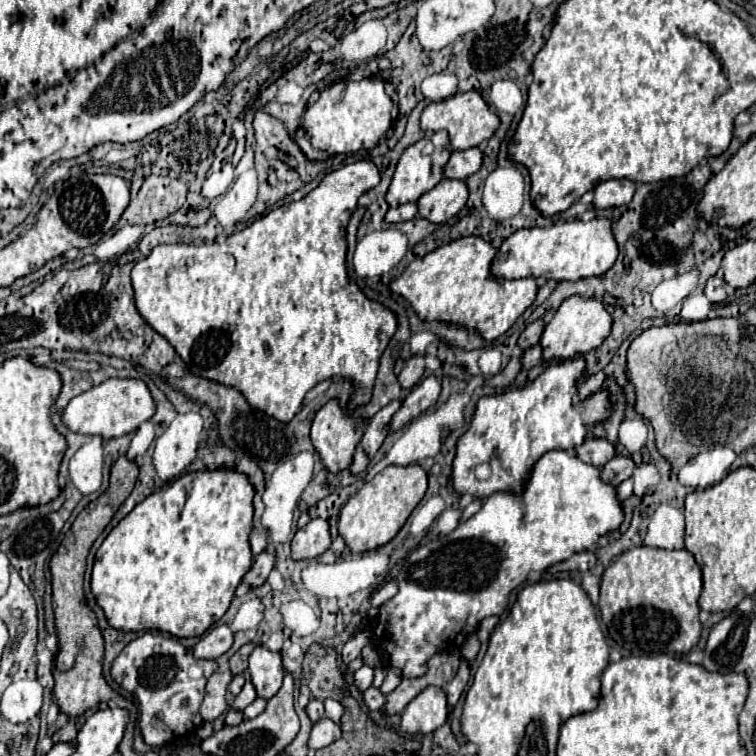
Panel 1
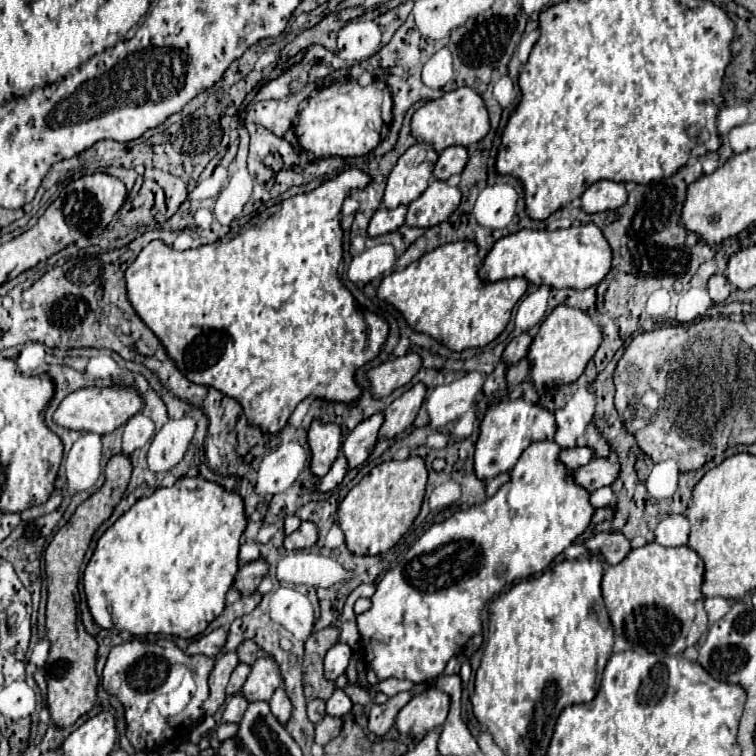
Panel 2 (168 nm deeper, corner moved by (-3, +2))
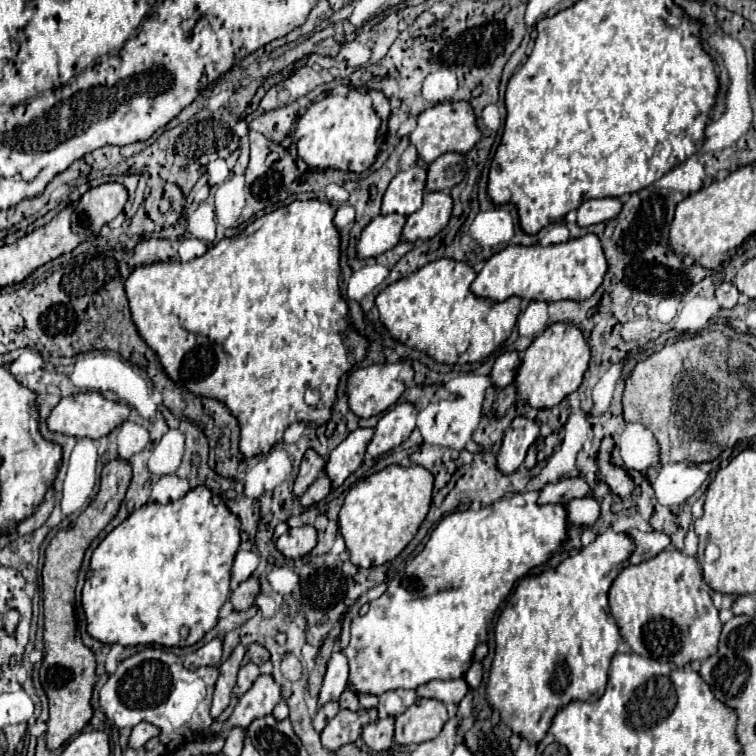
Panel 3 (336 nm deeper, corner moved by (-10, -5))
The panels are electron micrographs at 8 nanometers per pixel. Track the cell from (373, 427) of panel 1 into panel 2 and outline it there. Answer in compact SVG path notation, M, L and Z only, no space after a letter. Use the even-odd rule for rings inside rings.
M371 415L369 419L361 421L351 433L345 435L343 439L343 455L347 457L347 467L353 469L357 465L361 465L373 451L375 443L377 443L377 431L381 427L383 415Z

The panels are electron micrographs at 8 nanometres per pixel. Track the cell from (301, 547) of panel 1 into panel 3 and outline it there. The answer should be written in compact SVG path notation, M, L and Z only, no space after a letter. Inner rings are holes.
M312 526L290 528L284 536L276 540L276 548L290 560L310 554L316 544L318 544L318 532Z

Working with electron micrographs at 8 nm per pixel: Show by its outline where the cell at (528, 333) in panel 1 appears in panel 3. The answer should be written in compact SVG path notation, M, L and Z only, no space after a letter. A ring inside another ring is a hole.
M510 350L510 352L504 352L496 362L494 362L494 368L492 368L492 380L494 380L494 386L498 388L504 388L508 384L514 382L516 378L516 372L520 368L522 360L520 360L520 352L518 350Z

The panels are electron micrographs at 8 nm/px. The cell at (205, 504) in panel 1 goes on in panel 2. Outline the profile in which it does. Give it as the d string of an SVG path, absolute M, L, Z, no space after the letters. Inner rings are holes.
M183 477L179 481L175 481L173 487L159 487L153 495L149 497L141 497L141 501L137 501L137 505L133 505L133 509L129 509L127 513L123 513L97 541L97 547L93 551L93 557L87 563L85 575L83 575L83 587L85 587L85 595L87 595L87 605L91 611L93 621L97 623L99 629L119 629L119 631L129 631L131 635L139 637L139 635L147 635L147 633L163 633L163 635L179 635L183 639L191 639L197 637L199 633L203 633L207 629L207 625L221 615L221 611L225 609L225 595L229 591L229 587L233 585L233 579L239 571L239 545L241 545L241 535L245 531L245 509L243 509L243 499L237 493L225 491L223 487L205 481L201 477Z

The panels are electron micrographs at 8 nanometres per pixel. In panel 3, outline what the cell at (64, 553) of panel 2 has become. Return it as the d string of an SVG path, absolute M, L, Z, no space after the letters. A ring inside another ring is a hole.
M112 460L102 470L100 492L92 504L76 518L76 526L60 530L46 548L46 560L42 570L42 598L44 598L44 662L40 668L40 682L50 700L50 718L46 744L50 750L60 748L66 740L78 734L92 718L92 688L96 682L96 658L94 652L84 646L74 616L74 598L78 572L84 560L84 552L92 540L108 526L116 516L124 494L132 480L132 468L126 460Z

